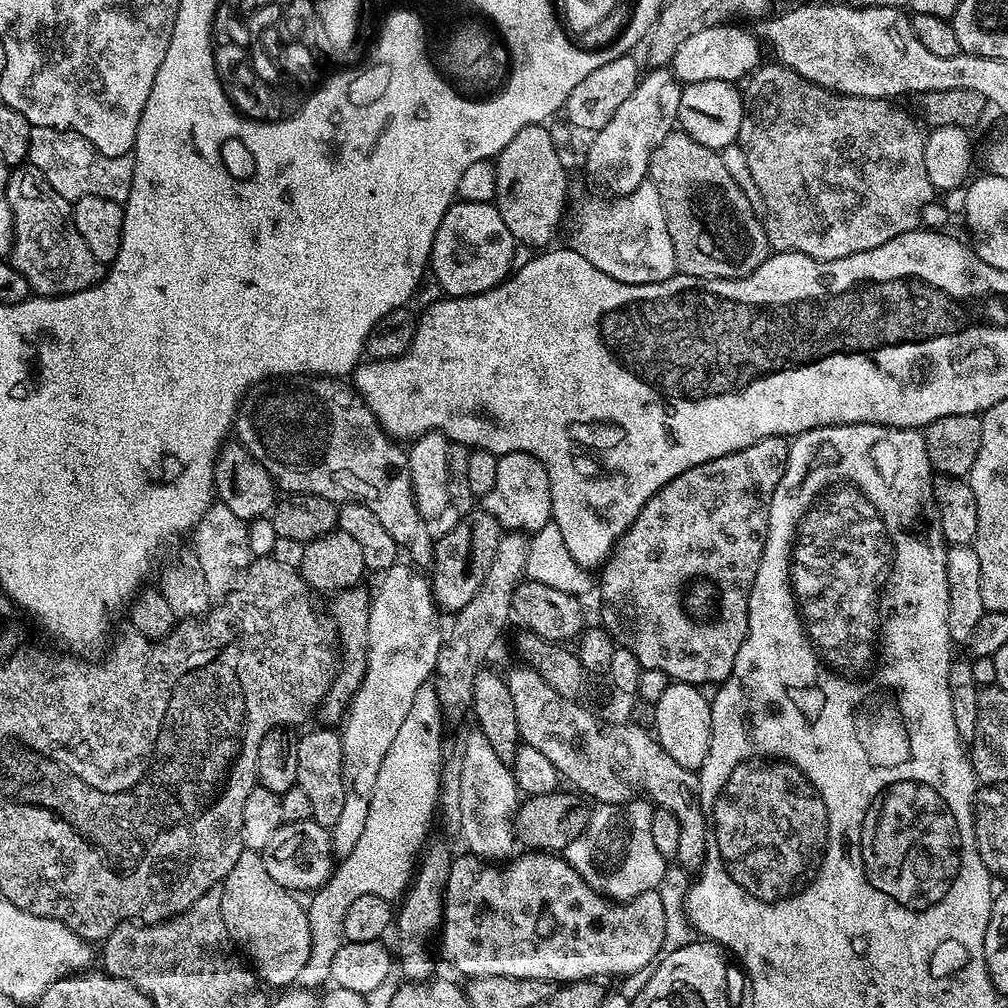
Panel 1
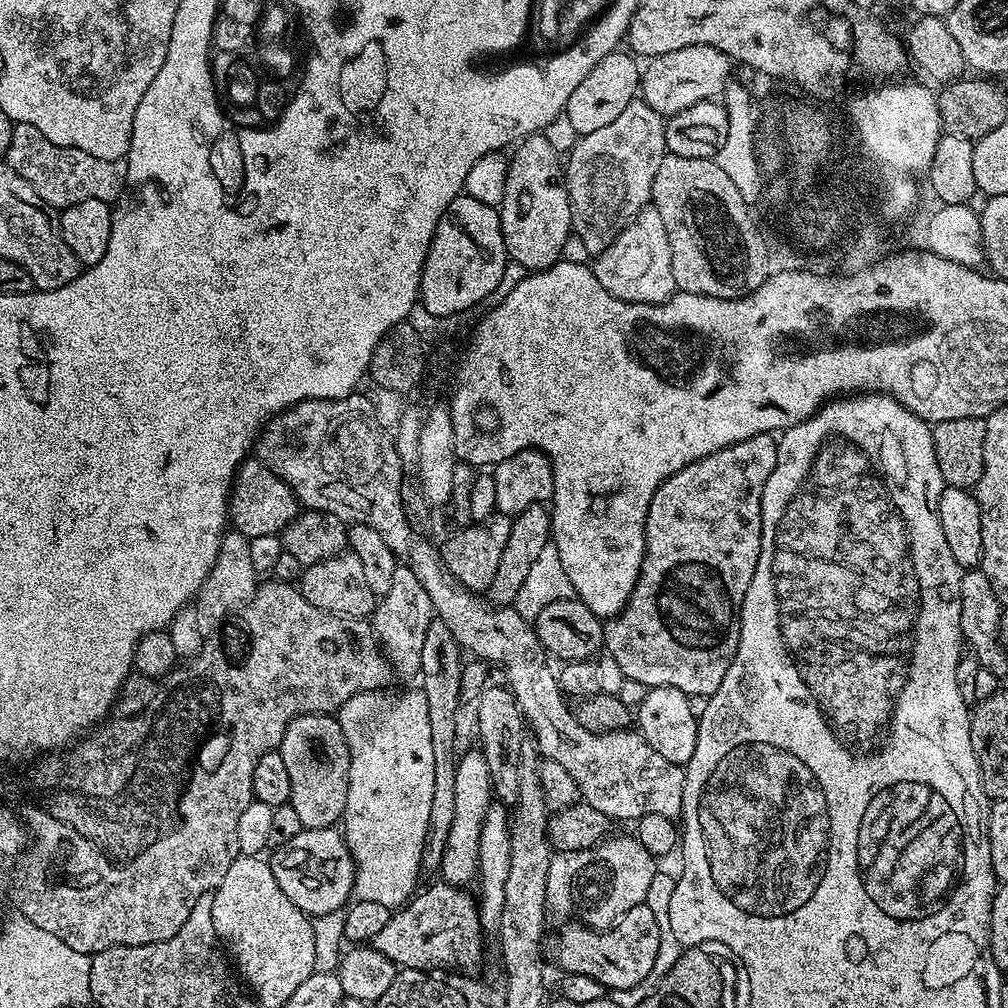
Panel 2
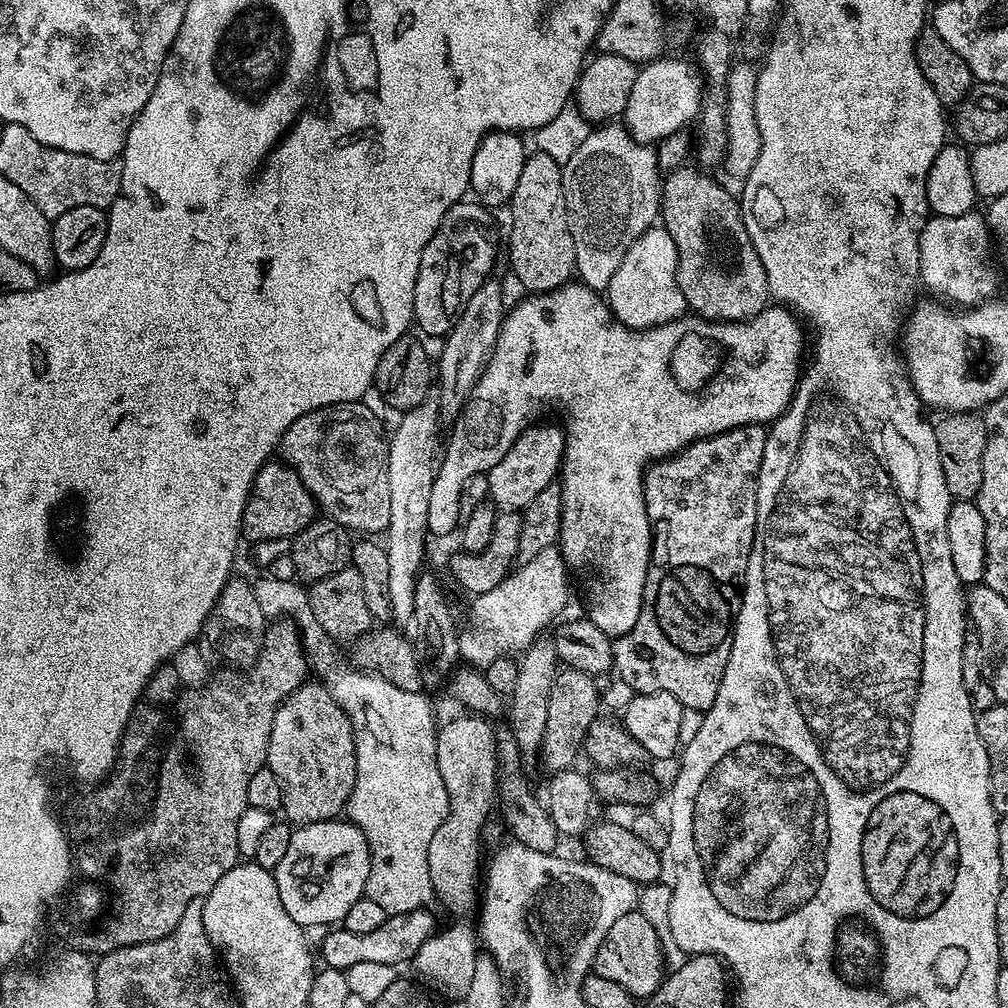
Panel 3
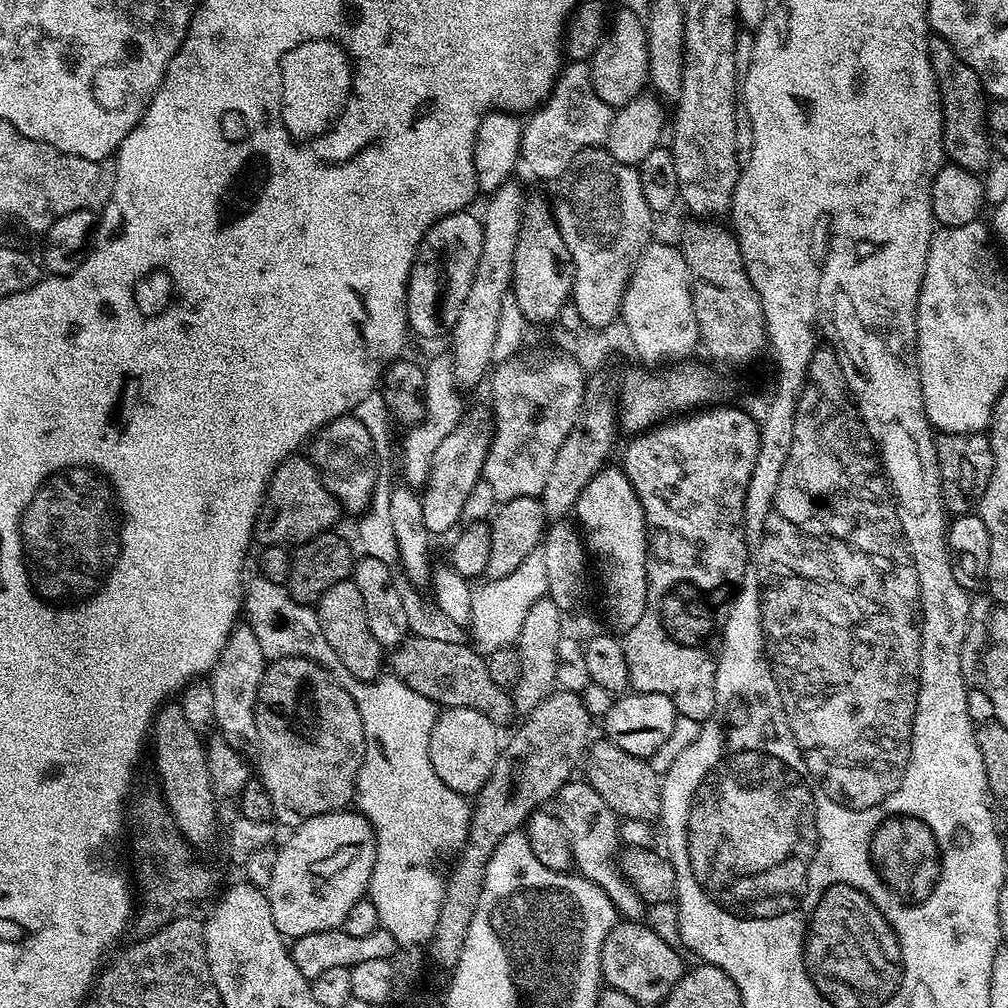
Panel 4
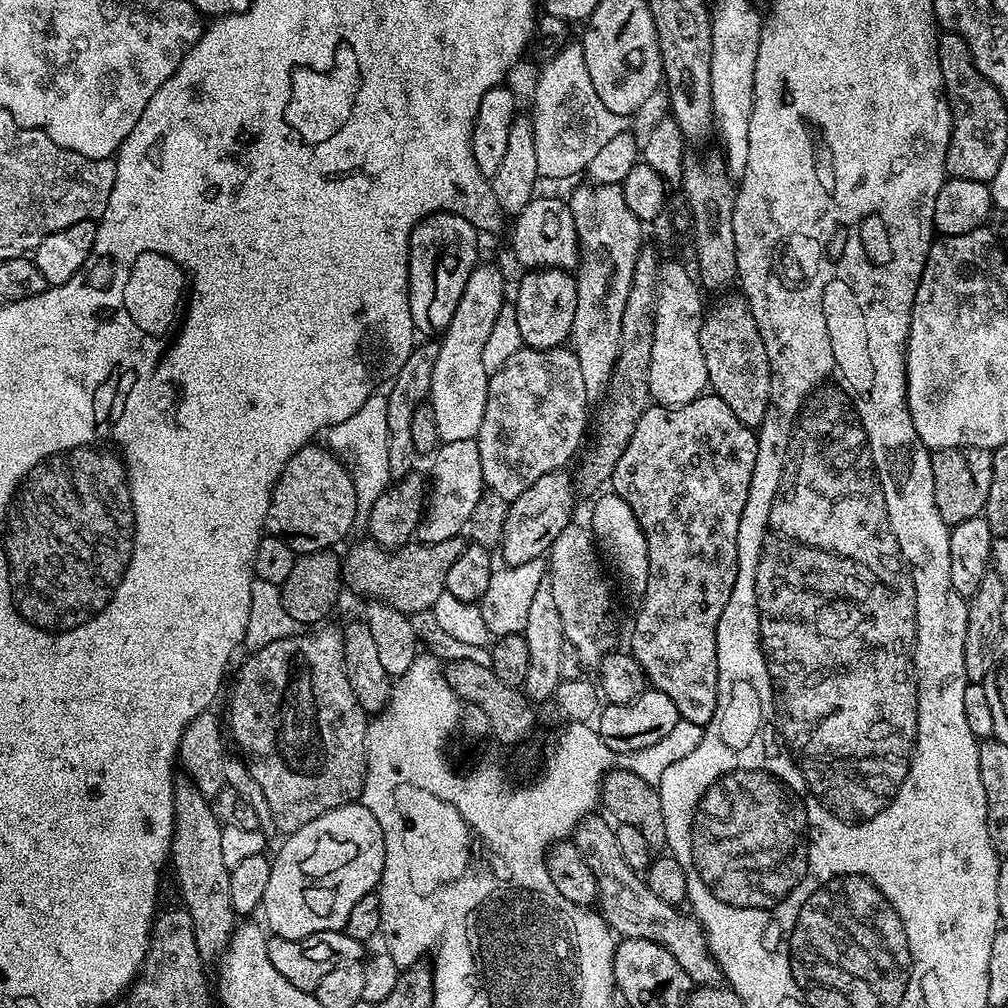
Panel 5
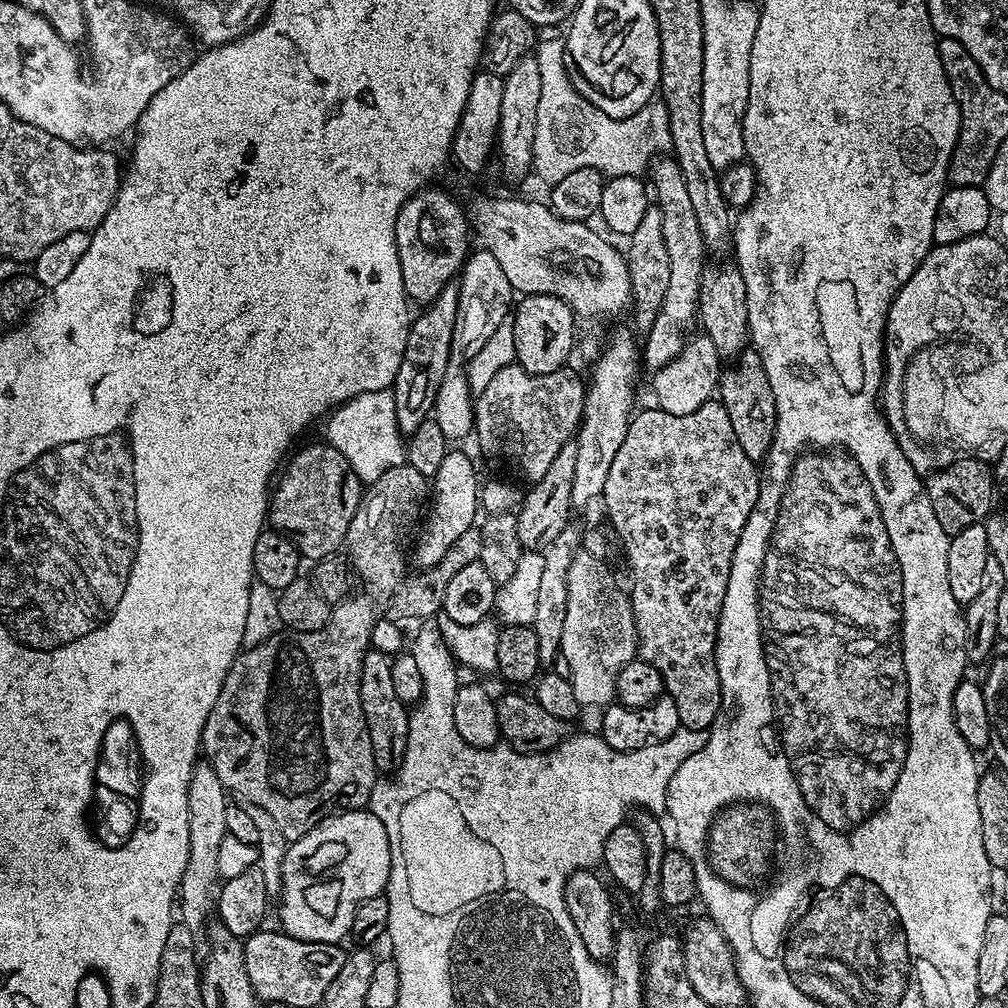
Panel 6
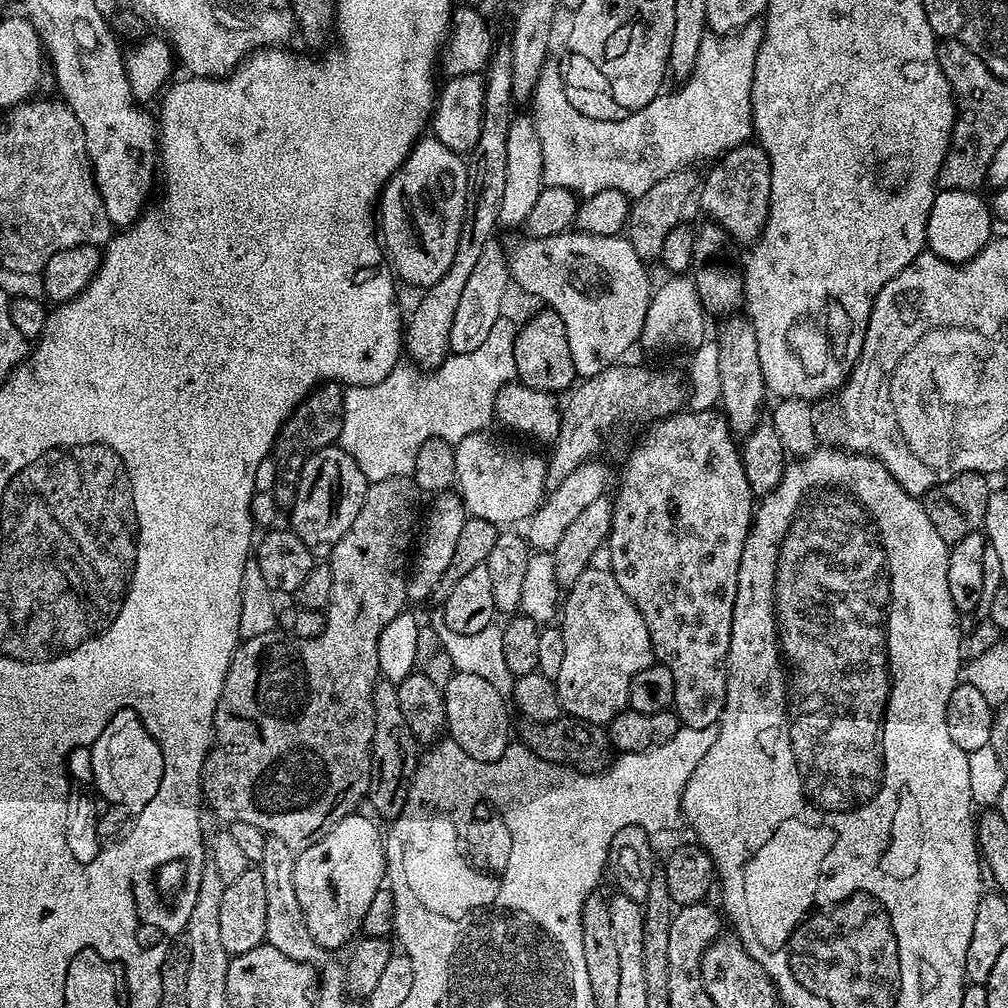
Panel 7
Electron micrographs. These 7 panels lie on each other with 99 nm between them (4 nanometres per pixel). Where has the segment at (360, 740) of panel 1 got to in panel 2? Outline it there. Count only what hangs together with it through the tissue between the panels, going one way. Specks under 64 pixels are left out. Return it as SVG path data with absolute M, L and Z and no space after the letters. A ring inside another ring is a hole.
M406 566L394 570L394 582L385 596L379 597L376 611L370 617L372 629L384 649L384 657L397 673L415 677L422 662L422 642L426 642L426 630L434 619L430 597L422 590L422 582Z

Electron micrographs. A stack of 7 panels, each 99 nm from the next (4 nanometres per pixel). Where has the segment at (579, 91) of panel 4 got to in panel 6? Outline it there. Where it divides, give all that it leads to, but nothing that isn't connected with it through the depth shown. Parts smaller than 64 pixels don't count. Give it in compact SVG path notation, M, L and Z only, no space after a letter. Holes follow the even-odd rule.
M548 36L535 45L534 55L538 62L538 70L542 73L542 95L538 102L538 130L534 130L534 158L532 159L532 172L540 180L545 180L548 186L557 184L566 174L570 174L579 168L595 168L605 177L613 176L639 176L643 177L649 171L649 165L657 158L658 154L664 154L672 147L672 135L670 134L670 118L668 107L662 102L649 102L642 106L634 114L619 120L610 118L597 108L591 99L576 93L574 85L568 81L564 73L566 64L566 44L563 39L556 36Z

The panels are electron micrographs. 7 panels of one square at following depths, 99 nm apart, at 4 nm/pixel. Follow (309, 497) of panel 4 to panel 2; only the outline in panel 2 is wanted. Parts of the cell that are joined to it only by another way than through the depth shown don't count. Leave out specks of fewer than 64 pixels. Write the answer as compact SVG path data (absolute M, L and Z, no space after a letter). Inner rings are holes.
M249 458L241 464L232 480L232 495L228 498L230 524L235 531L248 537L249 541L263 536L275 536L283 532L284 527L300 515L302 505L278 474L271 472L266 465L255 458Z

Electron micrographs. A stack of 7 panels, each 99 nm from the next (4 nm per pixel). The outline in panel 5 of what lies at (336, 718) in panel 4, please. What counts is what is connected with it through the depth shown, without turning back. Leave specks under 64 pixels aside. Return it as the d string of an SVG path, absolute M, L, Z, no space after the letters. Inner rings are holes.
M323 628L305 631L308 632L305 636L287 636L255 649L237 670L232 697L228 700L227 731L232 731L254 782L262 786L262 794L270 802L272 820L284 834L297 832L306 822L314 822L314 818L338 806L357 803L368 769L370 720L362 706L358 706L354 690L350 690L350 678L346 678L344 638L337 629L335 632Z

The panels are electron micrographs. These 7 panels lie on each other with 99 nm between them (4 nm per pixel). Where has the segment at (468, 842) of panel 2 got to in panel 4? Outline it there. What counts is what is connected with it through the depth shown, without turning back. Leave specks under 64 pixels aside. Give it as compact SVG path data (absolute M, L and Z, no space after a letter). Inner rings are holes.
M470 707L443 709L437 715L428 743L430 762L438 778L456 793L474 796L480 792L493 773L494 762L502 747L498 732L498 726L478 710Z

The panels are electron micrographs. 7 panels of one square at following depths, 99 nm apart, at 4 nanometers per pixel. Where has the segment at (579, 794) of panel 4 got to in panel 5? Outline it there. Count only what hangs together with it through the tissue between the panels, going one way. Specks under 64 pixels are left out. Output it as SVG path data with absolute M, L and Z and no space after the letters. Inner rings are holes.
M598 815L583 816L577 822L574 843L597 879L598 908L608 921L609 928L620 938L646 938L650 942L661 944L670 950L670 954L674 954L678 966L686 970L693 985L701 988L717 987L722 980L720 967L712 957L704 927L696 921L695 916L675 904L662 902L662 898L650 890L647 879L627 865L626 858L622 858L615 827L603 815Z

